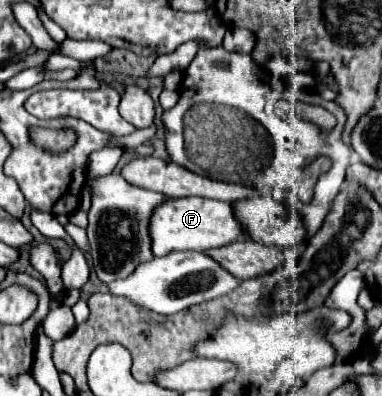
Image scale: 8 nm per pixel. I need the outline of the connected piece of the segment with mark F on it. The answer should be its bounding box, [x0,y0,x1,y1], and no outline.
[148,197,244,257]

